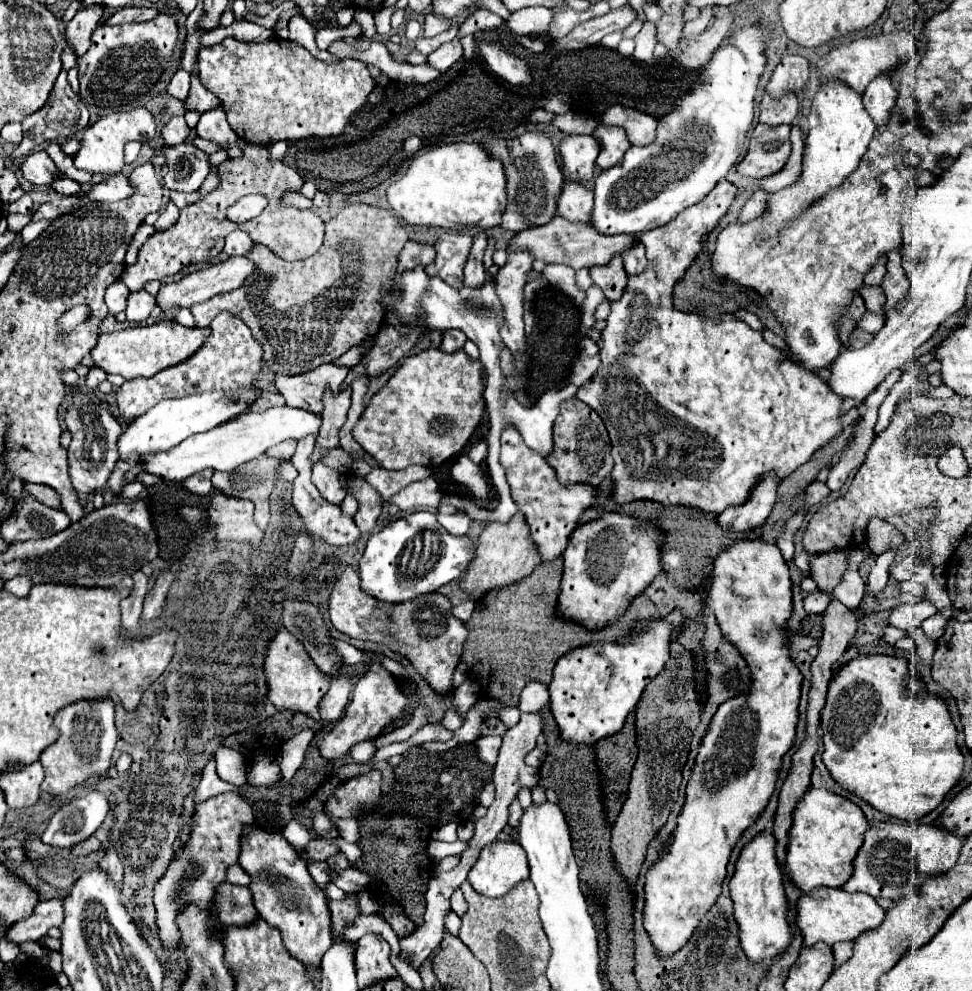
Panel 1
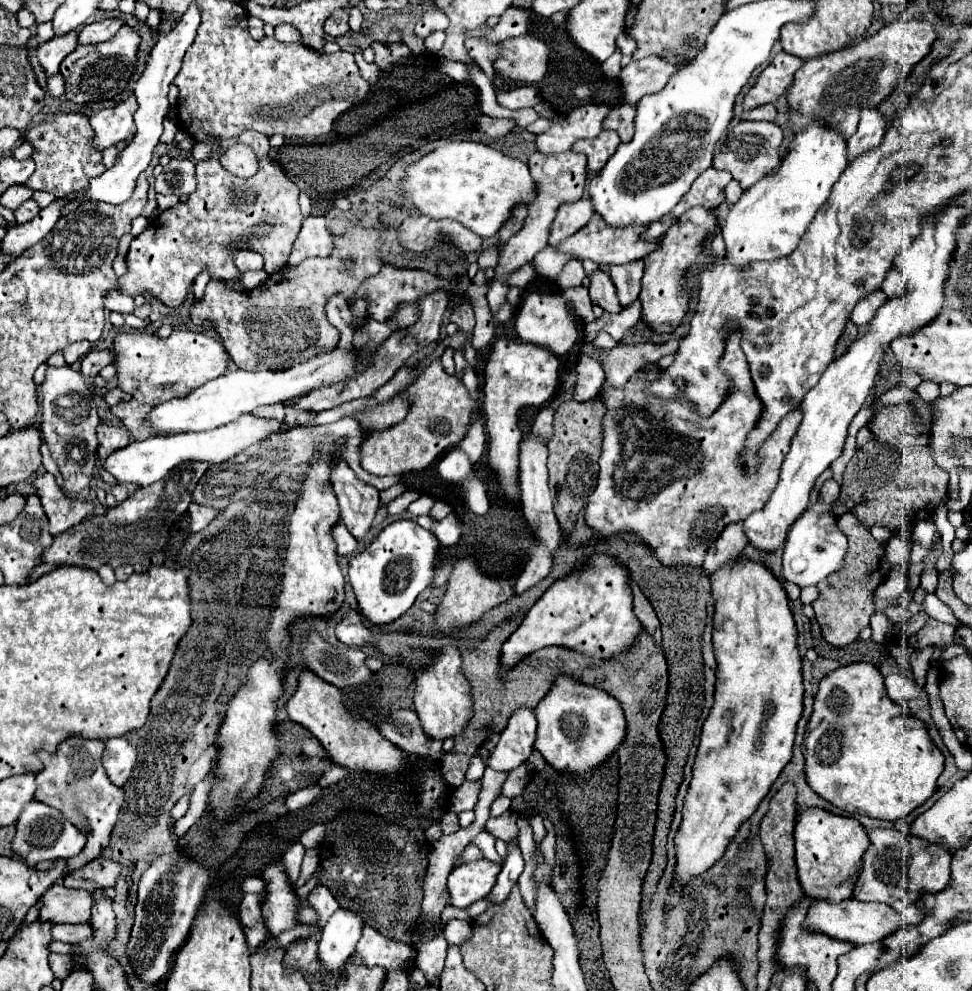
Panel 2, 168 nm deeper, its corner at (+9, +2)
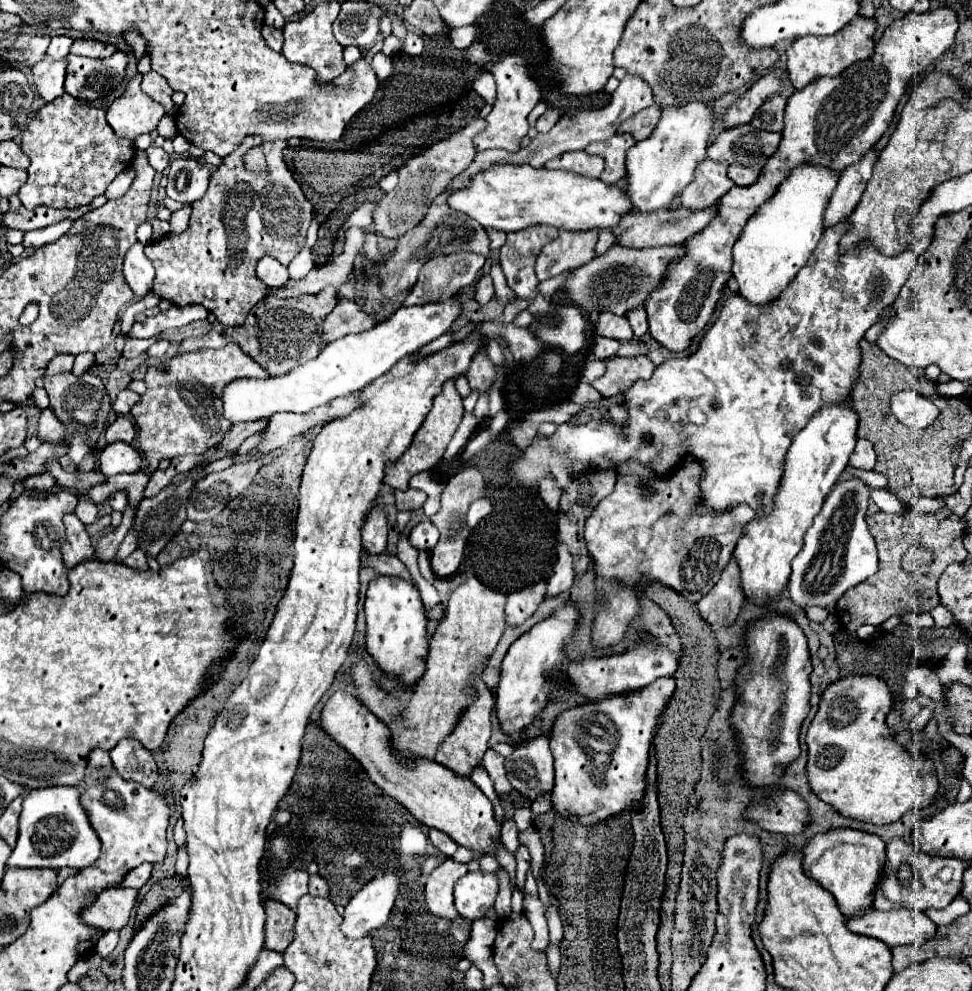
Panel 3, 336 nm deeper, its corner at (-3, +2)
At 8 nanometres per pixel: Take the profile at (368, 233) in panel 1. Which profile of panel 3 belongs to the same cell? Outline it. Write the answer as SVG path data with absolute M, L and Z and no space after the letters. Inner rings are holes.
M320 291L316 295L300 295L292 299L278 299L278 297L266 297L260 303L252 307L248 313L248 319L242 325L230 327L220 321L212 323L212 331L198 339L198 347L224 347L230 341L238 343L260 367L264 367L270 375L282 375L290 371L292 367L314 359L324 347L322 347L322 325L328 313L334 307L334 291Z

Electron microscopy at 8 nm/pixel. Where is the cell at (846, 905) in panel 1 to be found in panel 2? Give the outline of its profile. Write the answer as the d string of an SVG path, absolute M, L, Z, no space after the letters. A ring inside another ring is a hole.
M846 899L840 903L828 903L828 901L814 901L808 919L806 919L810 931L820 931L828 937L840 939L840 941L850 941L854 945L866 945L866 943L876 943L900 927L904 927L904 919L884 903L862 903L856 899Z

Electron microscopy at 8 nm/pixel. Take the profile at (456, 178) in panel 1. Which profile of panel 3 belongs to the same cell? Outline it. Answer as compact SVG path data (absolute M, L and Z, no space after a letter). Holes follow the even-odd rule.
M496 163L486 171L470 177L470 183L462 189L448 191L448 207L460 211L482 227L492 227L504 233L520 231L530 225L548 223L552 227L564 227L570 231L604 229L618 223L620 215L632 211L632 203L622 189L606 185L600 179L574 175L570 171L536 169L530 165Z

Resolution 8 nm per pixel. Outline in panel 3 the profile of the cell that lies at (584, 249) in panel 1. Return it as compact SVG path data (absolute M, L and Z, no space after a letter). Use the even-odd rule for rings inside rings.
M708 207L704 211L696 211L696 213L690 213L690 211L654 211L654 213L648 213L648 215L638 215L638 213L626 213L620 217L620 223L616 227L610 227L614 237L616 237L616 243L618 245L624 245L624 247L664 247L664 245L682 245L684 239L688 239L690 235L698 233L702 227L706 227L710 223L710 219L714 217L716 213L716 207Z

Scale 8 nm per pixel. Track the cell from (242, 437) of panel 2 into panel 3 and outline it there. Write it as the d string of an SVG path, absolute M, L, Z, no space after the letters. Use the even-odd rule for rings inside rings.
M124 441L108 443L98 457L98 469L106 477L114 477L120 473L136 473L144 467L144 455Z

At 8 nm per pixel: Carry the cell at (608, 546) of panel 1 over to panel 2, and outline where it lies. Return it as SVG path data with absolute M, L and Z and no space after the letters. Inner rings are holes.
M610 555L590 557L584 571L572 573L570 577L556 581L550 589L530 607L524 621L508 637L500 651L500 679L506 677L510 667L516 667L530 653L558 645L572 651L598 657L602 661L618 659L628 653L642 633L642 623L632 613L632 591L628 585L628 571L620 567Z

